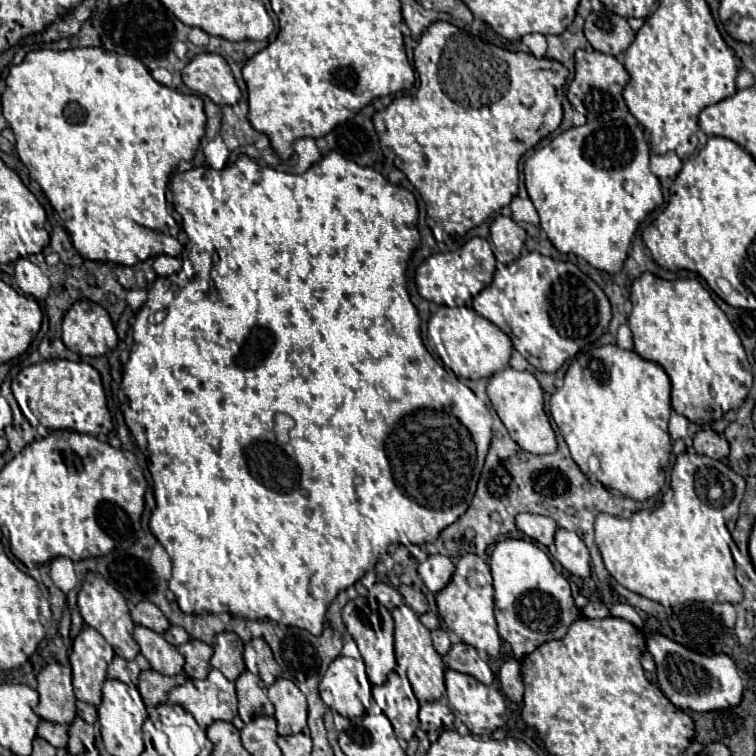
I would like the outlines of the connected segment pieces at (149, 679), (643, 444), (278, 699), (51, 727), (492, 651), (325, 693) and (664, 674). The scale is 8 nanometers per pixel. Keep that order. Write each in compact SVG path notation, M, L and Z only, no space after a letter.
M146 670L144 674L140 674L138 690L140 690L140 696L144 698L144 702L148 702L148 708L154 708L154 706L160 706L166 702L166 696L172 688L183 685L186 681L187 678L184 674L176 675L174 680L170 676L160 674L160 672Z
M616 344L580 352L564 376L564 386L558 388L550 398L550 414L578 468L590 476L588 460L594 454L600 462L600 472L592 474L592 478L604 488L618 490L626 498L638 502L656 496L666 482L664 468L668 466L672 452L672 440L668 434L671 412L671 382L668 374L658 364L640 358L636 352L620 350Z
M278 678L268 688L268 698L276 708L278 734L298 734L306 728L306 698L294 682Z
M42 720L38 726L38 736L50 742L54 748L64 748L68 744L68 730L62 724Z
M476 554L460 556L460 560L456 562L454 576L450 584L438 592L436 604L440 618L446 622L448 630L452 630L462 642L486 652L488 656L498 656L500 636L494 620L494 588L490 568L482 558L478 558Z
M338 656L320 680L320 696L324 704L344 718L356 718L364 714L364 704L358 698L360 684L354 662L354 658Z
M662 634L648 636L646 646L656 662L660 690L666 694L666 698L674 706L678 706L682 710L690 708L696 712L710 712L710 710L722 710L722 708L732 708L732 706L740 704L742 694L744 694L744 684L742 684L742 679L738 676L738 668L730 656L726 656L726 654L702 656Z

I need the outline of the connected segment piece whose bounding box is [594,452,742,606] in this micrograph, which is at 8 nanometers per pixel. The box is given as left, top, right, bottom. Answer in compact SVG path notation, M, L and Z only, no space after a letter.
M696 452L676 458L670 474L670 490L656 510L642 510L630 518L598 514L596 544L606 570L630 592L636 592L662 606L684 602L742 602L742 588L736 582L736 556L742 554L726 526L724 512L704 504L696 496L694 476L698 466L714 464Z

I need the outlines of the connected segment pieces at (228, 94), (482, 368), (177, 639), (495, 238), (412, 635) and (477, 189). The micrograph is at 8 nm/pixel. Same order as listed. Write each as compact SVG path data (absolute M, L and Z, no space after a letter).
M202 52L192 58L184 70L182 80L188 88L208 96L214 104L236 104L242 96L228 62L220 54Z
M466 306L439 307L428 322L427 338L443 365L450 368L458 378L468 378L468 380L488 378L494 372L506 368L512 354L510 338L490 320L482 318L471 307Z
M170 626L170 628L164 632L164 638L166 638L166 642L170 642L172 646L180 646L180 644L184 644L184 642L190 640L188 632L186 632L184 628L180 628L180 626Z
M500 214L494 218L494 222L490 226L490 238L498 252L518 258L518 254L524 246L524 240L526 240L526 232L524 232L524 228L518 226L518 222Z
M406 604L394 608L392 610L392 618L396 622L396 630L394 630L396 656L408 656L408 680L412 684L412 690L414 690L416 698L420 700L420 704L440 700L446 694L446 686L444 686L444 662L442 662L440 654L432 646L428 628L418 620L418 616Z
M434 22L428 26L428 30L422 34L418 46L414 48L414 66L420 78L420 86L414 94L396 98L386 110L374 114L374 128L380 138L380 148L388 160L394 162L398 170L406 174L406 178L412 182L412 186L420 192L422 200L426 202L427 225L436 232L442 234L442 238L463 237L470 228L480 226L486 218L490 218L500 208L508 206L512 198L518 194L518 162L524 152L534 148L542 138L546 138L550 132L554 132L562 122L562 96L564 96L564 84L568 78L568 70L564 64L550 60L550 58L536 58L534 54L526 52L508 52L494 44L482 42L478 36L472 36L460 28L456 28L450 22Z

